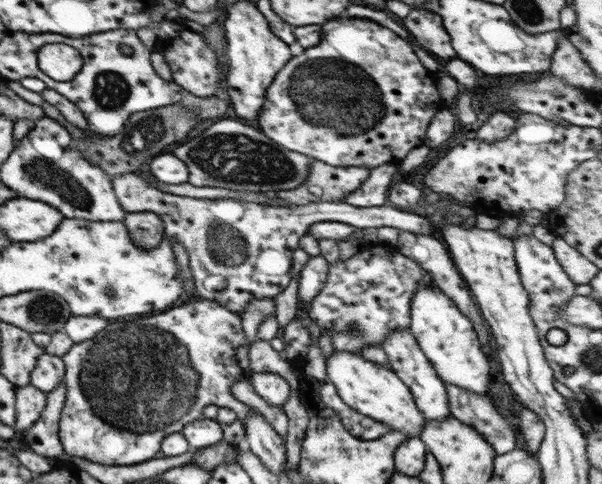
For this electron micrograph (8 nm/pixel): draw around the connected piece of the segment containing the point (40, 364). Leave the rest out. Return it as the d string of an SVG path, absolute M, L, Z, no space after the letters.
M43 352L36 358L29 384L41 392L50 393L63 379L65 365L60 357Z

